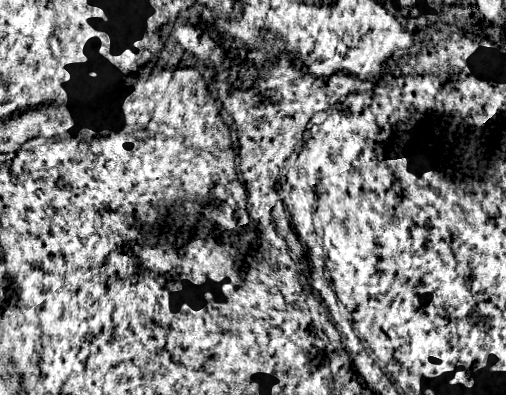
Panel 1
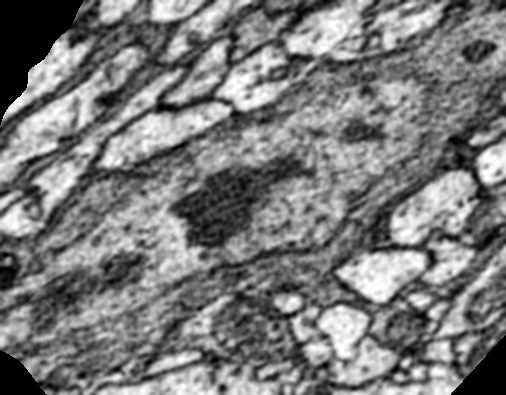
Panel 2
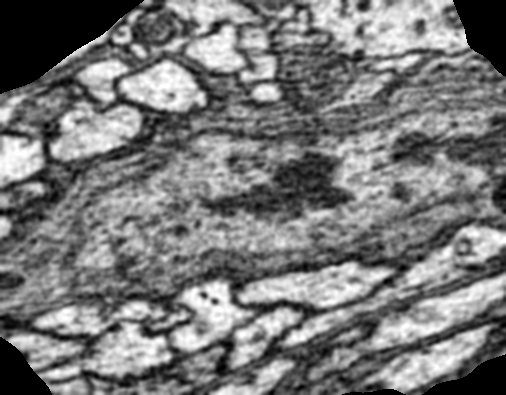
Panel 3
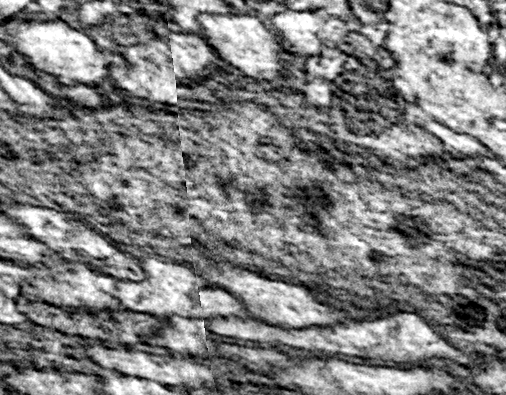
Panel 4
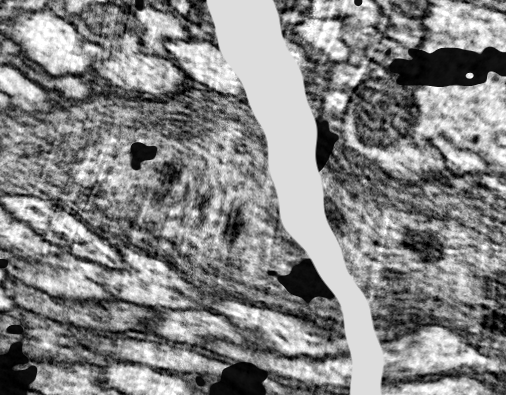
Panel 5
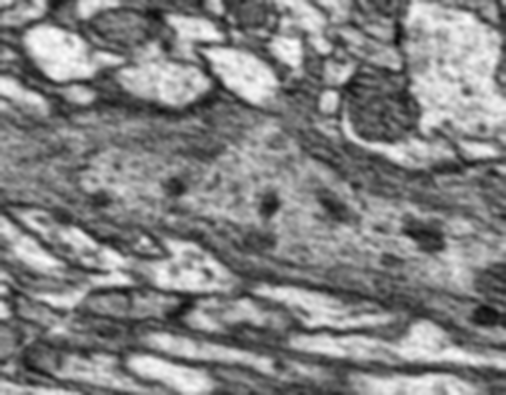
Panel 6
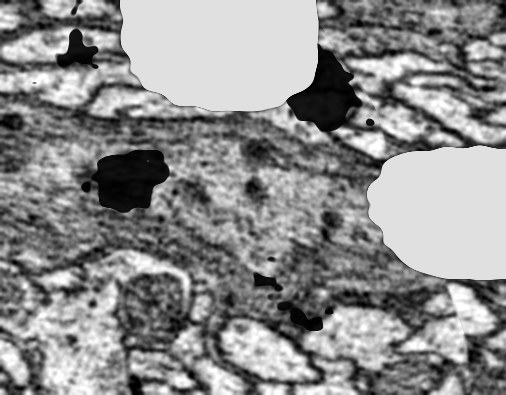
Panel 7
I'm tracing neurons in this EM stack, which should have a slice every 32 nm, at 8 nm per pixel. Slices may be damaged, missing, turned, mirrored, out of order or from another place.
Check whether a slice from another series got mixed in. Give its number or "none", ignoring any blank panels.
1

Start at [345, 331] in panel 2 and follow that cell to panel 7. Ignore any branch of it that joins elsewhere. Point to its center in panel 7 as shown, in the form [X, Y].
[223, 386]

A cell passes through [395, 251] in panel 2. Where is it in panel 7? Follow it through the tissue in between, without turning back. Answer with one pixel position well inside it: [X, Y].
[252, 346]

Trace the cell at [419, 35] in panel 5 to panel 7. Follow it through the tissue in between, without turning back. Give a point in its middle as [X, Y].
[153, 391]

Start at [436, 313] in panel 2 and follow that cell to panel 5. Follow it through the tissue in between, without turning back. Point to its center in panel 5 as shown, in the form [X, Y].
[180, 0]

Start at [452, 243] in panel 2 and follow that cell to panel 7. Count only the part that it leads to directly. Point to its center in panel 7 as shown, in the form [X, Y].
[336, 390]

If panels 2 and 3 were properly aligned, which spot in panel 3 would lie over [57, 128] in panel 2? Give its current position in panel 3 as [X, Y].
[411, 318]

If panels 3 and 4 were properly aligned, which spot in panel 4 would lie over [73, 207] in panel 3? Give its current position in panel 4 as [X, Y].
[102, 126]

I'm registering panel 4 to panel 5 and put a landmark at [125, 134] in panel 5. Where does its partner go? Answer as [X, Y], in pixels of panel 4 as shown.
[141, 149]

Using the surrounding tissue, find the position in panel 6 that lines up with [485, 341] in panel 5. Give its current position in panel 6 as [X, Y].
[468, 336]

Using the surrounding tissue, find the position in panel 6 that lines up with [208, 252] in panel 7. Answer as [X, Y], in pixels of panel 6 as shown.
[325, 154]

